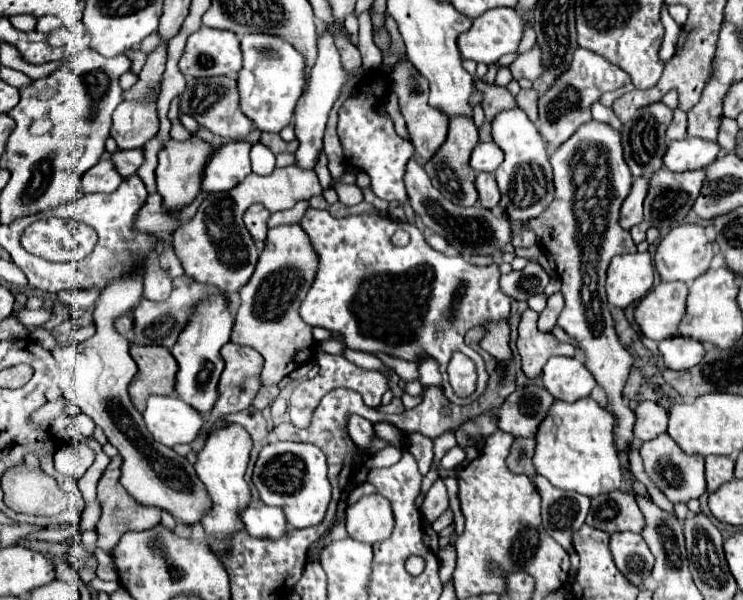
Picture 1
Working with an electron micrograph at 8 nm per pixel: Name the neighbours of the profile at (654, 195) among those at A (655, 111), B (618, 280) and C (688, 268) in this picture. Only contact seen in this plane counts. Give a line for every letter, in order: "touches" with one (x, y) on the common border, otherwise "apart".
A: touches (655, 171)
B: apart
C: touches (675, 227)

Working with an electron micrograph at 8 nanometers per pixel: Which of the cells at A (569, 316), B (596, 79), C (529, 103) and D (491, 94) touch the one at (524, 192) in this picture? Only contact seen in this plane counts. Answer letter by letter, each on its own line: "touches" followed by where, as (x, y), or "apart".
A: touches (553, 193)
B: touches (540, 134)
C: touches (525, 114)
D: touches (503, 110)

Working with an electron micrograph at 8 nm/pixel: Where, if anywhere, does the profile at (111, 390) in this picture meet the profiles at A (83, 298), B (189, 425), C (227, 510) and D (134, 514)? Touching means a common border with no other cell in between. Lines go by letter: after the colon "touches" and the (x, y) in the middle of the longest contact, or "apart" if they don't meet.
A: touches (96, 299)
B: touches (150, 433)
C: touches (206, 491)
D: touches (129, 492)

